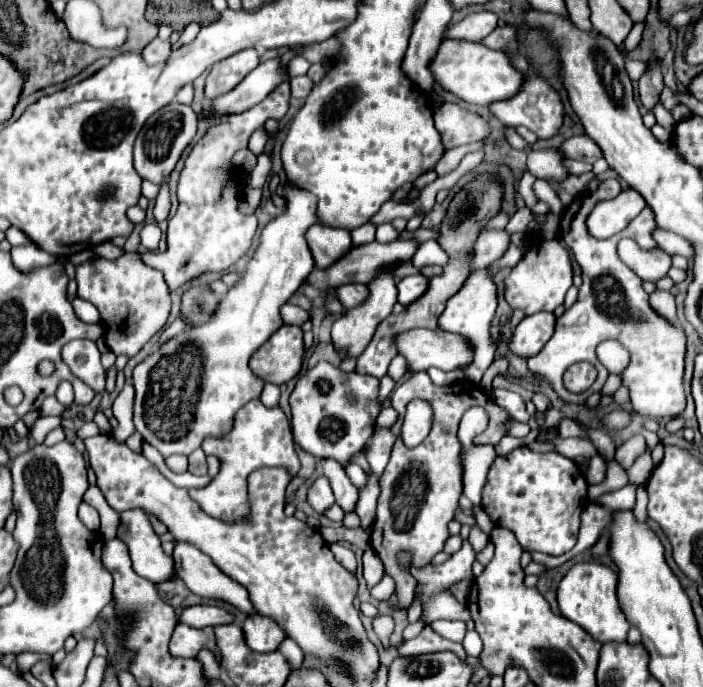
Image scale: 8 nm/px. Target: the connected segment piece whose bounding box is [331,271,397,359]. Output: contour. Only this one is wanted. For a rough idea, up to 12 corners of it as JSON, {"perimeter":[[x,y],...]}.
{"perimeter":[[389,271],[369,299],[331,329],[335,351],[357,359],[397,303]]}

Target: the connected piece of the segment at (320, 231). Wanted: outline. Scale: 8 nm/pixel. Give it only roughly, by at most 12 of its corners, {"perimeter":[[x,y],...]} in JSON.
{"perimeter":[[313,225],[307,243],[317,269],[331,267],[353,247],[349,231]]}

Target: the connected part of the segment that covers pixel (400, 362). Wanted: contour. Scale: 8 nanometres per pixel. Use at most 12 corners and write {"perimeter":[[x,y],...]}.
{"perimeter":[[397,355],[389,365],[395,381],[401,381],[407,373],[405,357]]}

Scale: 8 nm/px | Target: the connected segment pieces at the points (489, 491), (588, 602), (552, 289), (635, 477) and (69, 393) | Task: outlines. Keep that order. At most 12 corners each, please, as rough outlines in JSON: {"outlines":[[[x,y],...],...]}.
{"outlines":[[[559,453],[497,457],[481,505],[523,549],[577,543],[587,481]],[[573,565],[559,583],[561,615],[601,643],[627,641],[617,573]],[[527,237],[505,279],[511,309],[533,315],[563,305],[573,285],[559,239]],[[651,449],[629,469],[629,481],[645,483],[653,469]],[[63,381],[57,389],[61,405],[73,403],[73,387]]]}

